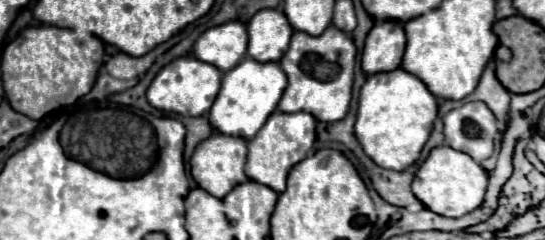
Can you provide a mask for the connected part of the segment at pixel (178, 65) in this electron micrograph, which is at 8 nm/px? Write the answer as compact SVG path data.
M181 56L167 64L147 88L147 100L153 108L163 112L175 112L181 116L203 116L209 112L221 84L221 72L207 62L193 56Z

